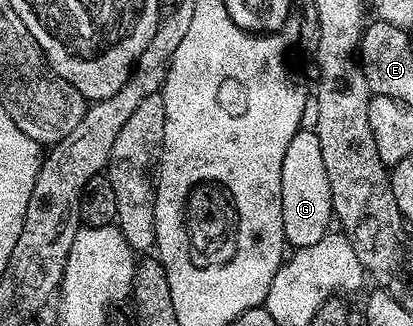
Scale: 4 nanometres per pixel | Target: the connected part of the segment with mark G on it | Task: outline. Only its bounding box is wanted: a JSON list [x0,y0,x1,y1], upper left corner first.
[282,130,334,249]

